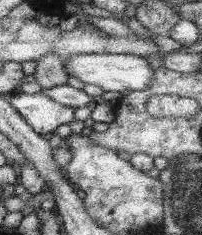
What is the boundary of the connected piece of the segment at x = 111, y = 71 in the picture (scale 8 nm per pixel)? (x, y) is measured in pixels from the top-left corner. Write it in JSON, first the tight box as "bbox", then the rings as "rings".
{"bbox":[66,55,154,93],"rings":[[[72,55],[70,61],[66,61],[66,73],[80,79],[82,83],[92,83],[102,87],[104,91],[118,91],[122,93],[124,89],[128,91],[144,91],[150,87],[154,73],[150,67],[150,61],[146,61],[144,57],[136,57],[136,55]]]}

